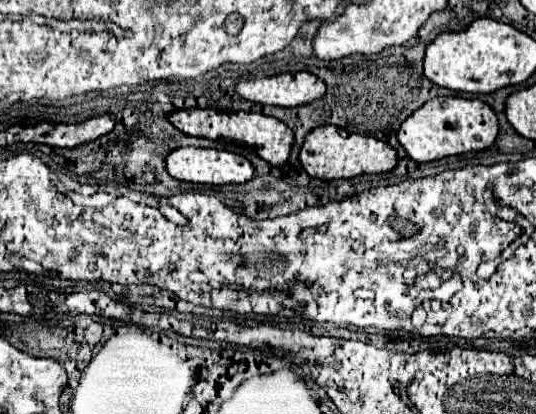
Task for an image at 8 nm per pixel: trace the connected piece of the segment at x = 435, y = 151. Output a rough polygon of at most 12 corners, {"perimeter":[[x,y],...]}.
{"perimeter":[[436,96],[398,140],[416,162],[480,152],[498,136],[478,98]]}

